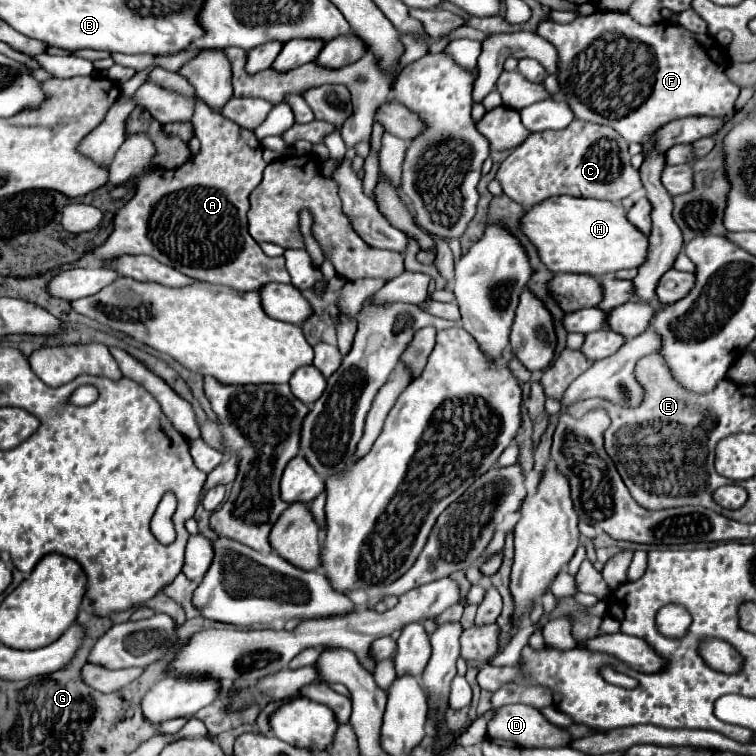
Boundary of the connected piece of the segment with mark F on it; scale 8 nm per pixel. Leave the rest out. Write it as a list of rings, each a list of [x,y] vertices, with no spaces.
[[[597,11],[589,17],[577,17],[573,23],[561,25],[545,21],[537,27],[537,35],[547,39],[559,55],[557,79],[561,95],[575,113],[575,119],[609,125],[629,143],[645,145],[647,139],[665,123],[691,115],[721,117],[733,111],[739,87],[725,75],[727,57],[711,35],[695,35],[675,23],[641,25],[629,13]]]

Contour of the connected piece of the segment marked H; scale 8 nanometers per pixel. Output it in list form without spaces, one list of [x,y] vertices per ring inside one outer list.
[[[551,197],[543,203],[537,203],[519,221],[521,233],[535,245],[541,263],[551,273],[585,273],[585,275],[601,276],[615,273],[621,269],[639,267],[647,255],[647,237],[639,233],[625,217],[623,207],[615,207],[609,201],[597,199],[581,199],[581,197]]]

